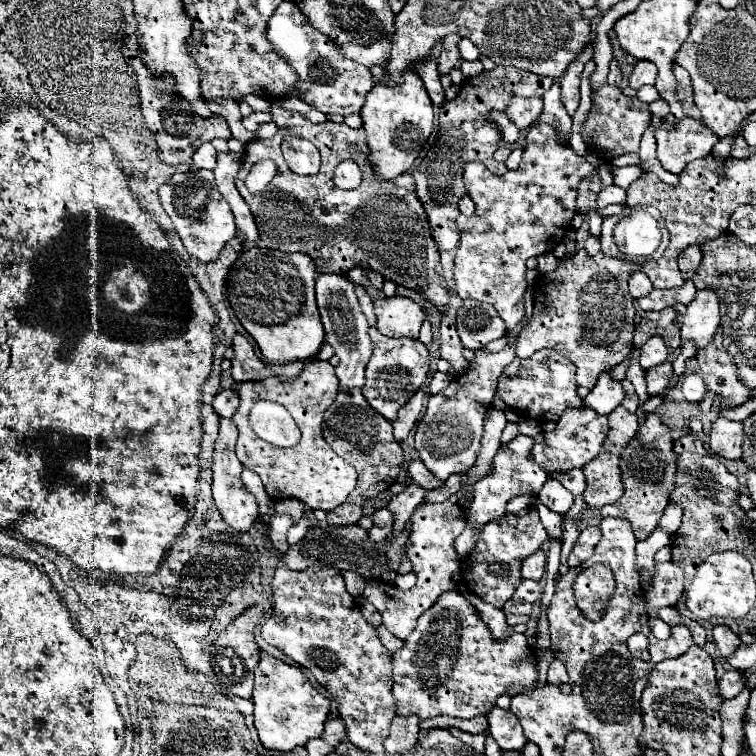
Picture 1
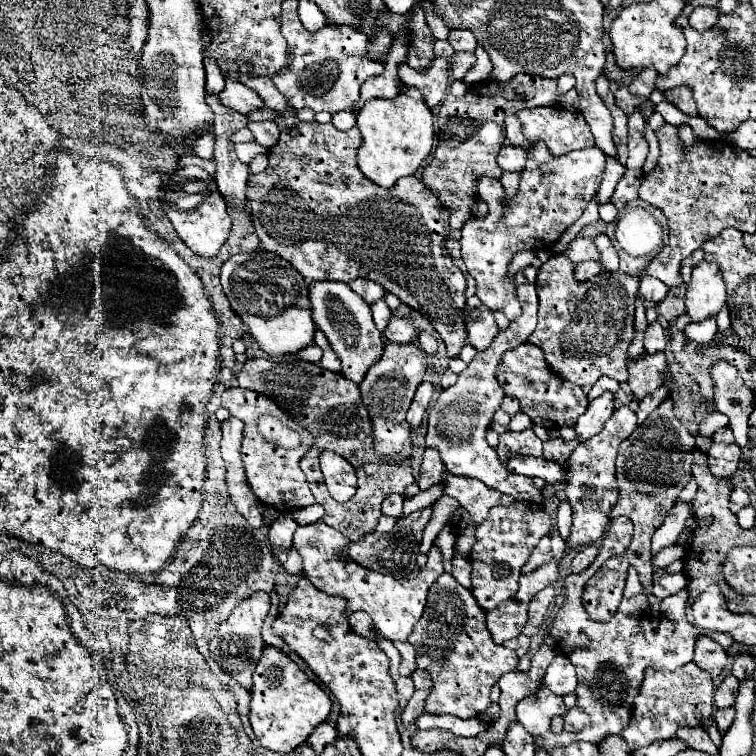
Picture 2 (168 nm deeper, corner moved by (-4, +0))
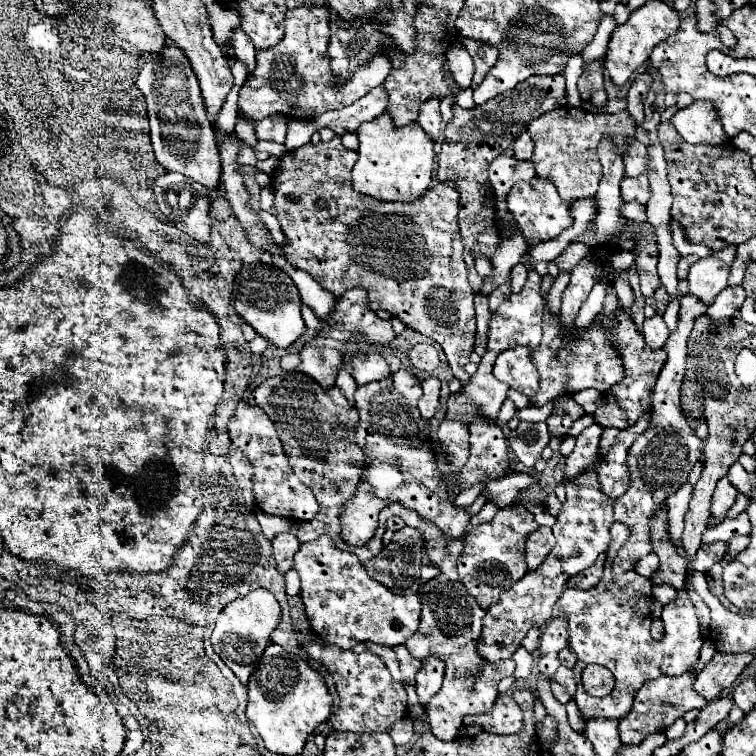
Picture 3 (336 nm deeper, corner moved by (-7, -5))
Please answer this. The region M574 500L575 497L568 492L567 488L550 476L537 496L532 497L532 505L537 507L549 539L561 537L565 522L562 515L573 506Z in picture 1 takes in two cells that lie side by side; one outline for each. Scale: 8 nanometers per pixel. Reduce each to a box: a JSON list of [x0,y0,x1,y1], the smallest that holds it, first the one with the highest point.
[[536,476,575,515],[532,497,565,539]]

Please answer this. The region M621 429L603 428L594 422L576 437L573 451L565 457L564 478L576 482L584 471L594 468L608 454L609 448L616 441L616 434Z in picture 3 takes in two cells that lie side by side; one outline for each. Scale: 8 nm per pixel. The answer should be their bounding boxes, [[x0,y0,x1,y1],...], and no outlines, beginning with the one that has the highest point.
[[563,422,603,482],[599,427,621,460]]

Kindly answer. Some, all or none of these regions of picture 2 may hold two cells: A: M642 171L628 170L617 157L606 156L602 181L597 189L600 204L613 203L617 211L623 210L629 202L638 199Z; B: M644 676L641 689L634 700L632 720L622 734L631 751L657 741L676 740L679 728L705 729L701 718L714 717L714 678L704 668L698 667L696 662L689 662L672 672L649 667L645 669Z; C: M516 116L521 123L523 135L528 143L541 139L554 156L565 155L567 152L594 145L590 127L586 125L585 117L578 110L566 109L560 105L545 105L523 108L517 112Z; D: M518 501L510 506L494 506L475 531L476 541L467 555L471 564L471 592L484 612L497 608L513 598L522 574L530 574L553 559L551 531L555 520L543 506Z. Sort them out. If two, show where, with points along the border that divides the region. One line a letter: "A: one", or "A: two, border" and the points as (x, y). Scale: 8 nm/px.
A: two, border (626, 169), (617, 181), (609, 198), (610, 200)
B: one
C: one
D: two, border (548, 535), (543, 536), (536, 543), (527, 561), (522, 566), (522, 573)

